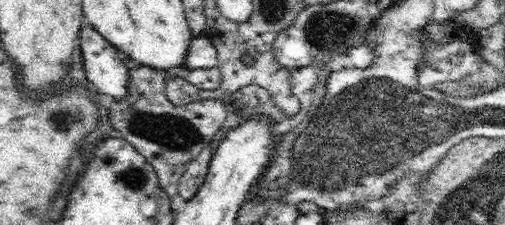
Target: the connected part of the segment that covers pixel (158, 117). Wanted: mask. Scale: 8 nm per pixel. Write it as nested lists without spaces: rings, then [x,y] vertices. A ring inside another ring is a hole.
[[[119,52],[119,56],[124,59],[129,69],[128,95],[125,98],[116,100],[114,109],[111,110],[110,119],[113,127],[122,133],[122,137],[128,143],[131,143],[145,159],[157,171],[159,184],[166,194],[174,200],[178,194],[179,179],[183,177],[187,163],[198,157],[200,152],[211,143],[212,137],[216,135],[223,126],[227,118],[224,102],[214,99],[208,94],[205,95],[204,101],[197,101],[188,105],[175,106],[168,98],[165,92],[166,78],[180,77],[186,79],[199,88],[202,87],[205,93],[216,89],[221,82],[220,69],[212,67],[212,69],[190,69],[183,64],[166,70],[157,70],[150,66],[142,66],[136,60],[127,57],[126,54]]]

